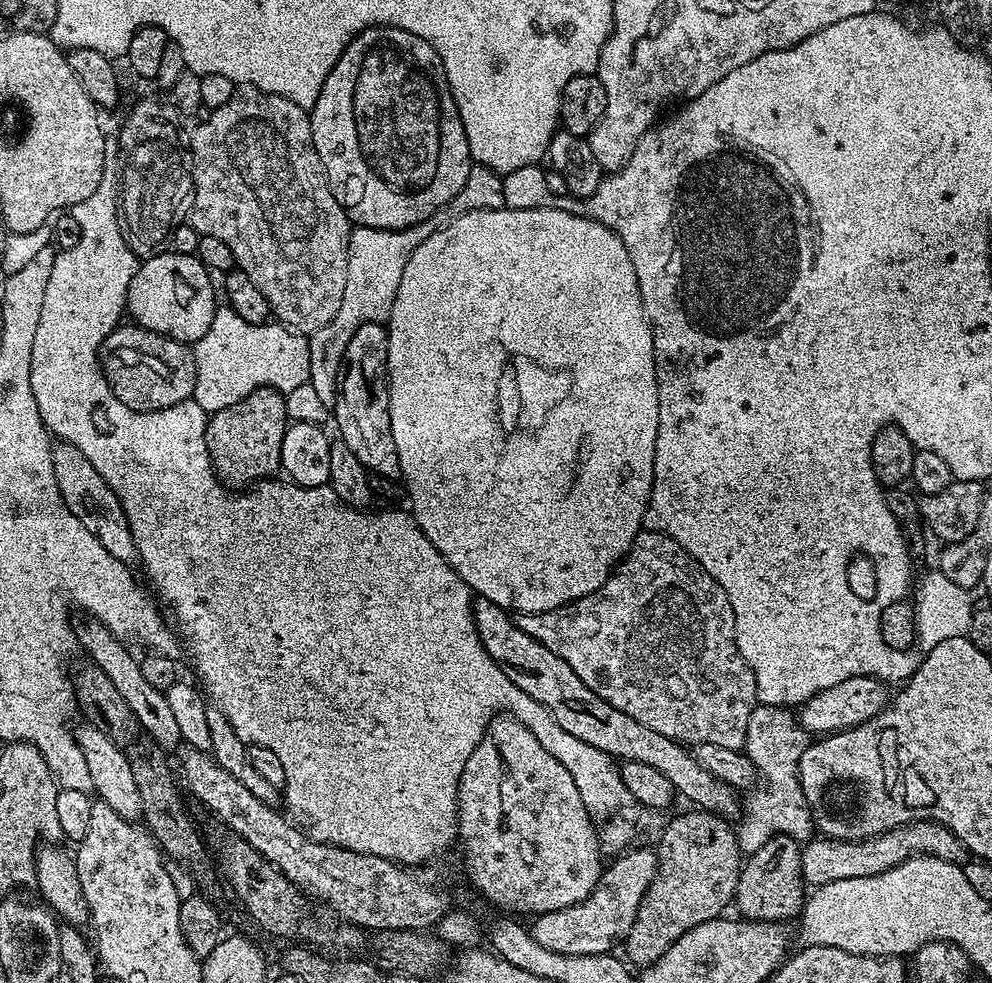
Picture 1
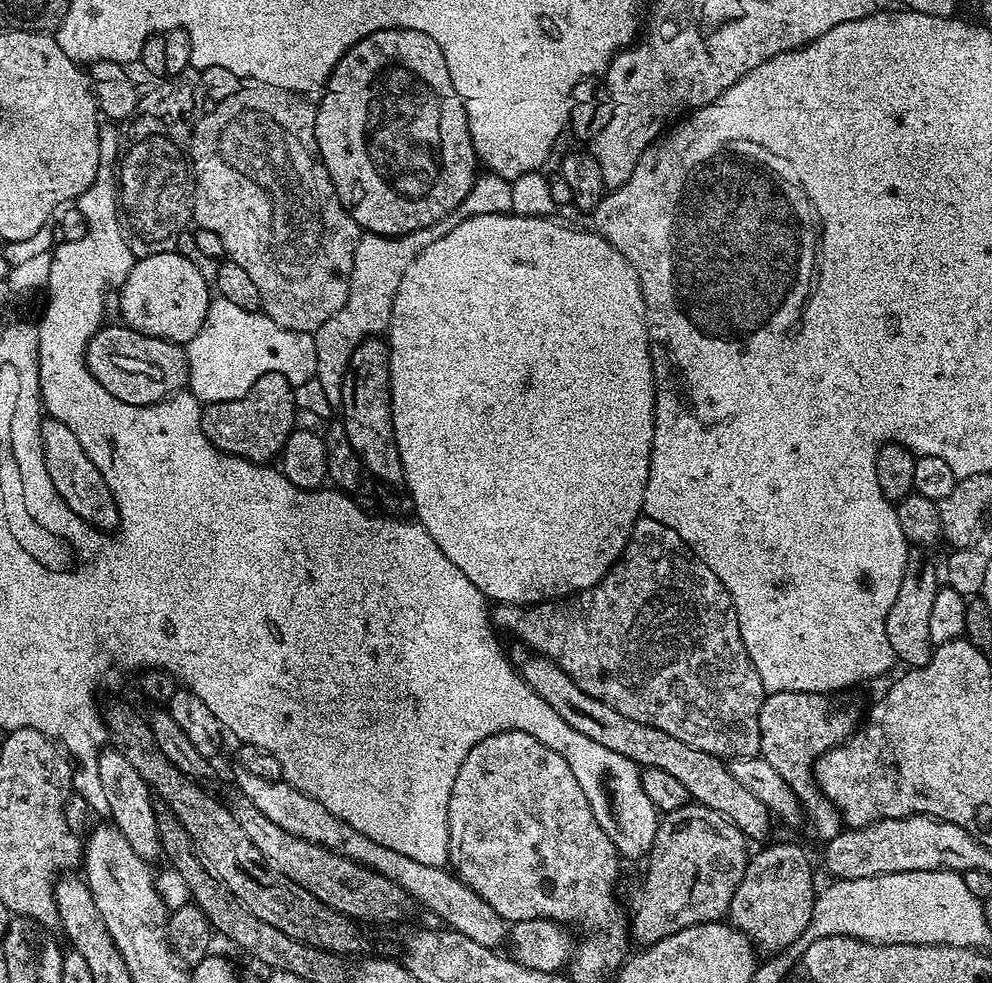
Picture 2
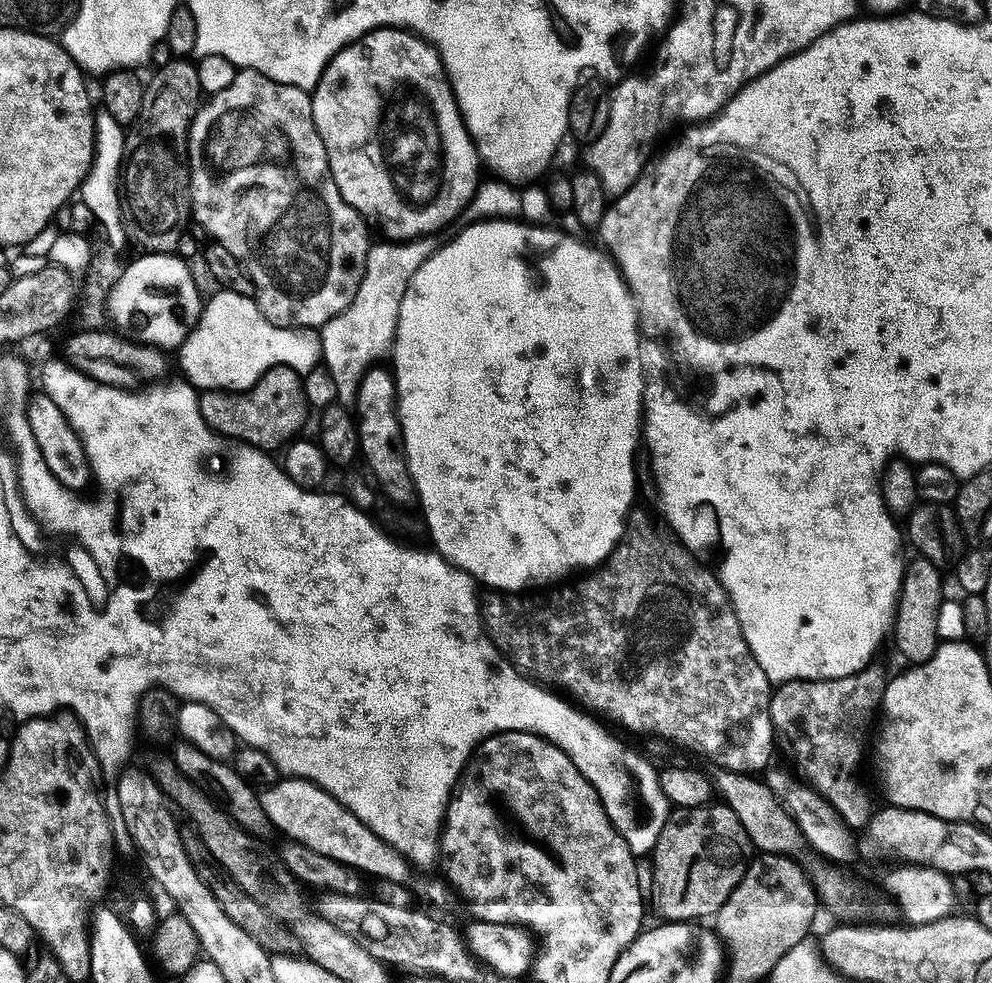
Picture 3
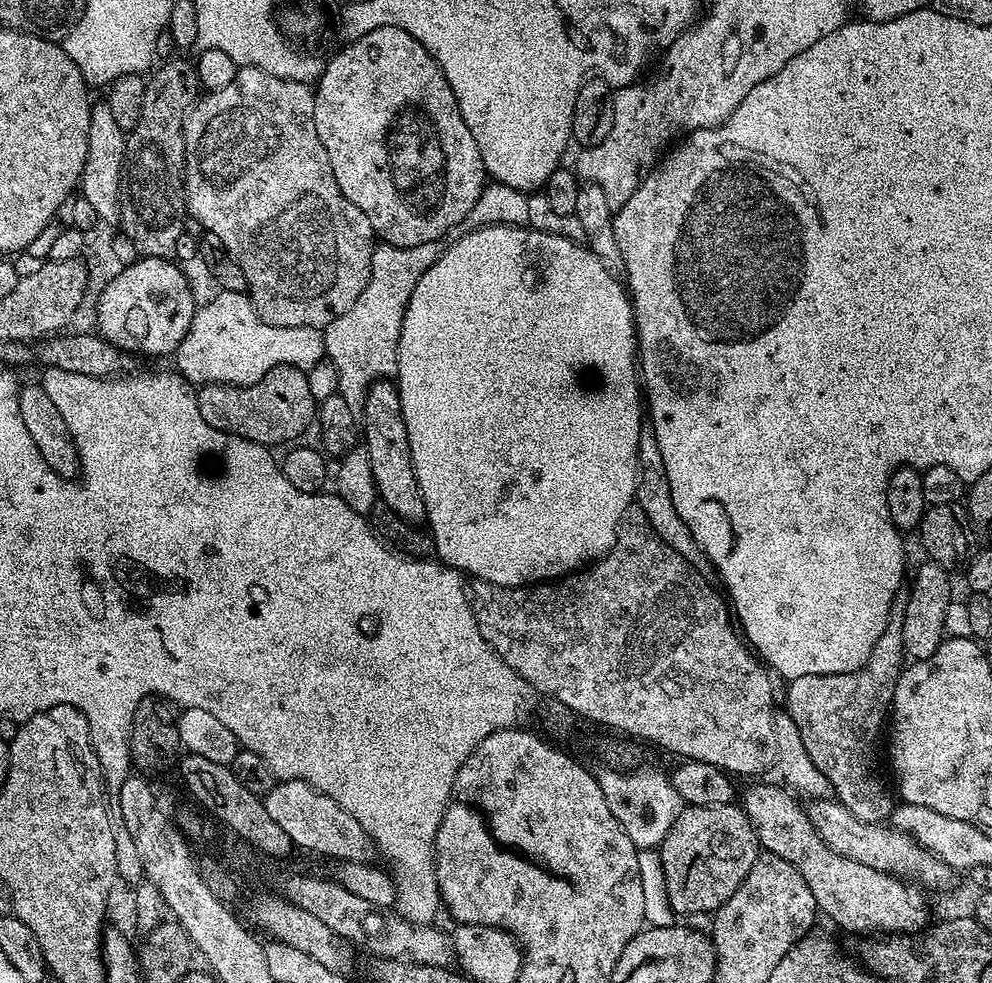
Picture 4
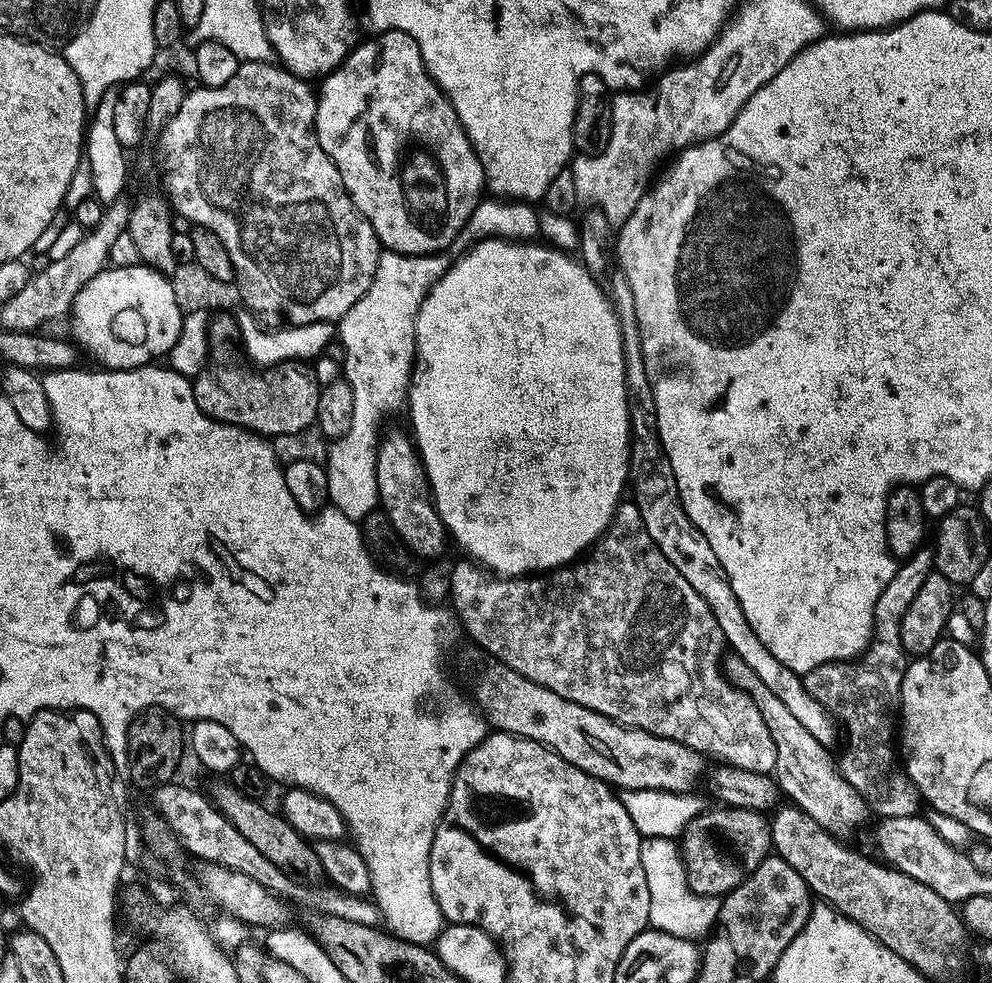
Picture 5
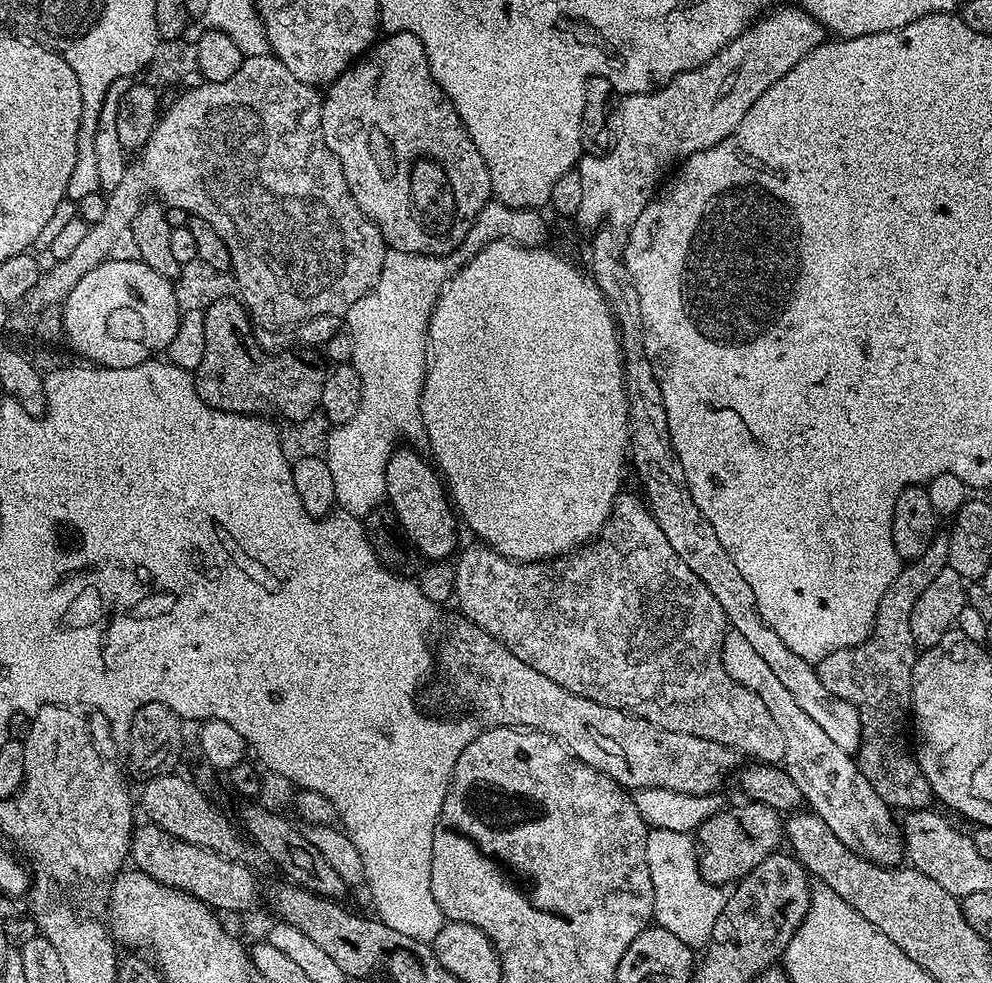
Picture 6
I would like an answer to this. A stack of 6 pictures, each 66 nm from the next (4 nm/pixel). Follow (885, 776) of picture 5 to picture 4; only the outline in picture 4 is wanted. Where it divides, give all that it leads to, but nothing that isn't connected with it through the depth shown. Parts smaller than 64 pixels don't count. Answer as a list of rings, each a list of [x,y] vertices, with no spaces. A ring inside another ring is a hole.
[[[865,662],[861,668],[853,672],[802,674],[802,678],[787,681],[786,687],[786,715],[794,721],[802,734],[806,733],[804,745],[810,754],[810,762],[814,762],[814,766],[818,766],[820,773],[828,780],[831,795],[843,804],[846,810],[852,812],[854,818],[862,822],[879,824],[887,821],[892,815],[894,801],[888,793],[887,786],[880,781],[880,776],[876,773],[876,747],[879,744],[881,747],[882,744],[882,733],[890,716],[890,705],[896,685],[892,680],[880,680],[880,672],[876,672],[872,664]]]

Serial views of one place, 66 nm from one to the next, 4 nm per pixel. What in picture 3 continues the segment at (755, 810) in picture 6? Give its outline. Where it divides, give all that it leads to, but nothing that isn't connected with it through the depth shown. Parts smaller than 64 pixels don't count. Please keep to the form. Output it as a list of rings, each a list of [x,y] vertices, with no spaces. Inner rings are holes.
[[[712,802],[702,807],[673,809],[662,828],[661,834],[650,853],[652,870],[652,889],[650,904],[663,921],[671,923],[696,922],[715,917],[735,886],[744,877],[748,861],[752,856],[749,836],[728,805]]]

